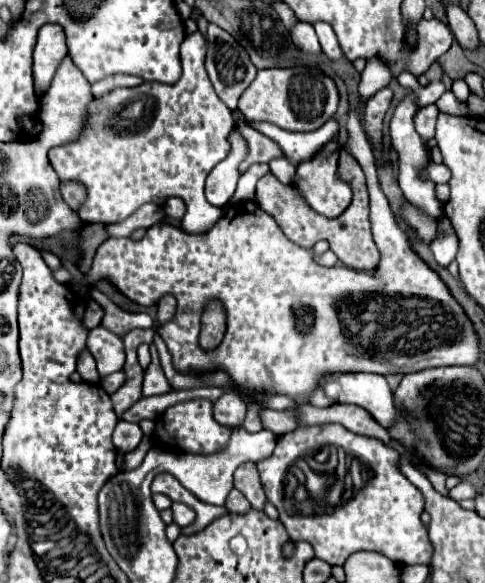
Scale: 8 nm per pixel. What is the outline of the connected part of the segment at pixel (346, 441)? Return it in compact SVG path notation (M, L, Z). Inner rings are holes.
M326 423L326 425L312 425L312 427L304 425L304 427L298 427L298 429L290 431L290 433L286 433L286 435L280 435L274 453L272 453L270 457L258 461L258 463L256 463L256 469L258 469L258 473L260 473L262 489L264 489L266 497L268 497L268 501L280 511L280 521L284 523L286 531L288 531L288 529L296 529L296 541L308 541L308 543L314 547L316 557L318 557L318 559L324 559L328 565L344 565L344 561L346 561L352 553L356 553L356 551L376 551L376 553L384 553L390 561L400 563L400 565L428 565L428 561L430 561L430 557L432 557L432 543L428 541L428 527L420 521L420 513L424 511L424 497L422 497L420 489L416 489L416 487L398 471L398 459L400 459L400 455L398 455L394 449L390 449L388 445L384 445L382 441L372 439L372 437L356 435L356 433L344 429L344 427L338 425L338 423ZM324 447L330 449L330 453L332 453L332 465L336 465L336 489L340 489L340 501L336 501L336 505L332 505L332 507L330 507L330 503L326 503L326 505L328 505L326 509L330 509L332 513L304 513L304 511L312 511L312 501L308 499L308 503L302 505L302 503L298 503L298 501L294 499L294 487L292 487L290 477L288 477L288 475L290 475L290 465L292 465L292 461L296 461L296 457L304 457L304 455L310 455L310 453L318 453L318 451L324 449Z

